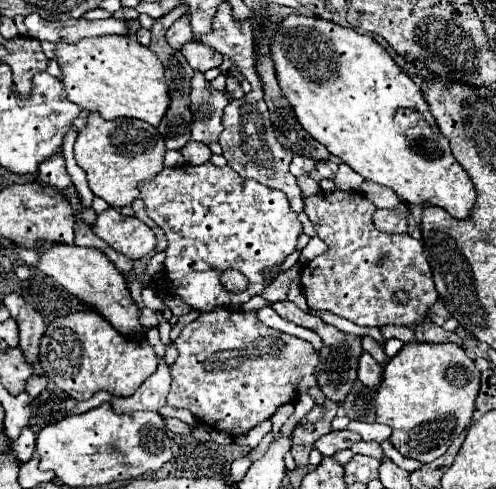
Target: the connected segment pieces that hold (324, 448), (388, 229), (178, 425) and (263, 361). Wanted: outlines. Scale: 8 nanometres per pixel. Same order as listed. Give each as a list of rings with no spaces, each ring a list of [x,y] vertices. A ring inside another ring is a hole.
[[[332,430],[324,436],[320,436],[314,442],[314,448],[320,450],[324,456],[332,456],[334,452],[342,450],[342,448],[350,448],[356,440],[360,440],[360,436],[356,432],[350,430]]]
[[[402,204],[396,210],[376,210],[374,212],[374,226],[386,234],[404,234],[408,232],[406,220],[406,206]]]
[[[166,418],[166,426],[176,434],[192,434],[192,430],[194,430],[190,424],[186,424],[178,418]]]
[[[238,310],[204,312],[204,314],[200,314],[194,322],[190,322],[188,326],[184,326],[184,330],[180,332],[180,336],[176,338],[176,348],[178,348],[178,358],[176,358],[176,362],[172,364],[172,368],[170,368],[170,372],[172,372],[172,386],[170,386],[170,392],[168,392],[168,406],[190,410],[200,422],[204,422],[204,424],[208,424],[208,426],[212,426],[212,428],[216,428],[216,430],[220,430],[220,432],[224,432],[224,434],[228,434],[228,436],[232,436],[234,440],[240,438],[240,436],[244,436],[248,430],[252,430],[252,428],[258,426],[260,422],[268,420],[268,418],[276,412],[278,406],[292,402],[298,394],[302,394],[302,392],[306,392],[308,388],[316,386],[316,380],[318,380],[318,378],[316,378],[316,368],[318,368],[318,364],[320,364],[320,354],[312,348],[312,344],[306,342],[306,340],[302,340],[302,338],[296,338],[296,336],[284,334],[284,332],[280,332],[280,330],[274,330],[274,328],[270,328],[270,326],[264,326],[264,324],[256,318],[256,312],[238,312]]]

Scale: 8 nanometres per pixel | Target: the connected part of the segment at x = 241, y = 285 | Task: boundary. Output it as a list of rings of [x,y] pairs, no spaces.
[[[224,272],[222,276],[222,284],[230,290],[230,292],[242,292],[246,288],[246,278],[238,272]]]

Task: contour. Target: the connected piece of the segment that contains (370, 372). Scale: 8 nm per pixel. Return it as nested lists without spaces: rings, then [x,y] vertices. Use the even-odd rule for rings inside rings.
[[[368,352],[358,358],[358,378],[368,388],[376,388],[382,380],[382,366]]]

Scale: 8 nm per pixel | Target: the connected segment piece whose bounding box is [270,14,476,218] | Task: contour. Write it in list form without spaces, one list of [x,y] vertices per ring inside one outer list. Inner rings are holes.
[[[290,14],[284,16],[272,38],[270,56],[276,66],[276,80],[282,94],[292,104],[292,110],[302,128],[320,144],[324,144],[344,164],[376,184],[392,188],[400,200],[408,204],[432,204],[448,210],[454,218],[466,218],[474,204],[474,186],[470,176],[456,162],[448,140],[440,134],[428,102],[420,86],[410,80],[390,54],[372,36],[352,28],[338,26],[318,16]]]

